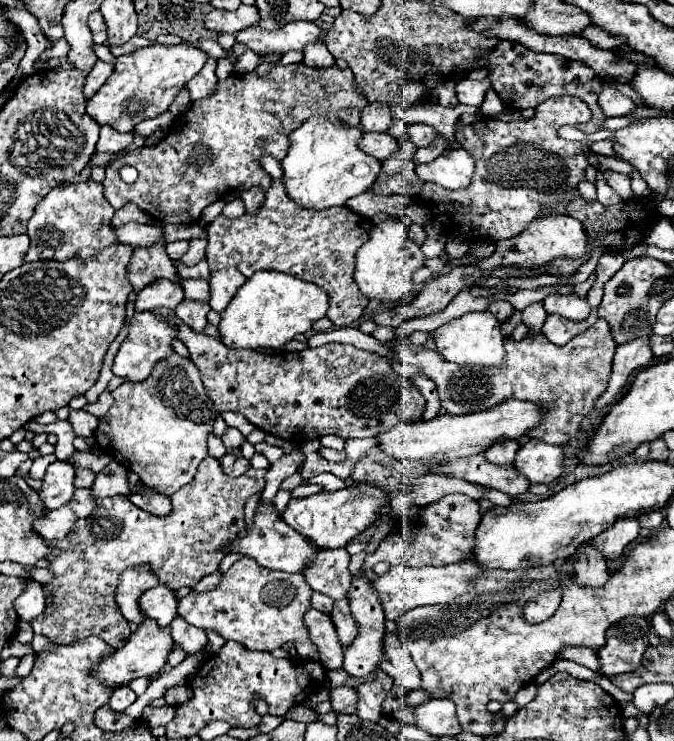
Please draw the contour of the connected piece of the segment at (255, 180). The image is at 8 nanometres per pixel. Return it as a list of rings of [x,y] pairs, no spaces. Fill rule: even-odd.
[[[270,54],[270,55],[260,55],[258,64],[260,65],[263,62],[271,62],[274,63],[275,66],[267,75],[257,75],[255,71],[251,71],[251,73],[243,73],[243,75],[239,75],[239,77],[227,77],[225,81],[219,81],[217,83],[217,93],[213,93],[213,97],[205,97],[205,101],[193,101],[191,103],[191,107],[187,109],[187,111],[183,111],[179,117],[177,117],[177,121],[173,121],[171,123],[171,127],[167,129],[167,133],[165,133],[165,137],[157,143],[157,145],[153,145],[153,147],[141,147],[141,149],[135,149],[135,151],[131,151],[131,153],[127,153],[125,157],[121,157],[121,159],[117,159],[109,169],[107,169],[107,177],[105,177],[105,181],[103,181],[103,193],[105,193],[105,199],[111,203],[111,207],[113,209],[121,209],[125,203],[135,203],[141,211],[145,211],[147,215],[151,215],[155,221],[159,221],[159,223],[177,223],[177,225],[187,225],[187,223],[197,223],[199,221],[199,215],[201,215],[201,211],[207,207],[207,205],[211,205],[213,201],[217,201],[217,199],[221,199],[221,197],[225,197],[225,193],[227,191],[231,191],[231,189],[239,189],[239,187],[243,187],[243,189],[249,189],[249,187],[253,187],[253,185],[259,185],[263,191],[265,189],[269,189],[269,183],[271,183],[271,177],[259,167],[259,157],[263,157],[263,155],[271,155],[271,157],[275,157],[275,159],[283,159],[285,157],[285,153],[287,153],[287,147],[289,147],[289,135],[293,133],[293,129],[297,129],[307,117],[313,117],[313,115],[325,115],[325,117],[330,117],[331,122],[335,121],[343,121],[345,125],[359,125],[359,119],[361,119],[361,109],[367,105],[367,101],[365,101],[365,97],[363,95],[359,95],[357,91],[355,91],[355,87],[353,87],[353,73],[349,71],[349,69],[337,69],[335,65],[333,67],[307,67],[305,63],[299,63],[299,65],[281,65],[279,64],[279,59],[282,54]],[[123,165],[133,165],[137,171],[139,171],[139,177],[137,177],[137,181],[135,183],[125,183],[121,177],[119,177],[119,169],[123,167]]]

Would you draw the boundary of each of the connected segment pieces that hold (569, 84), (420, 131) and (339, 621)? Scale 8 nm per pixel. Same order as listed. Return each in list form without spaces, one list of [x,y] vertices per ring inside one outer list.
[[[499,41],[491,51],[469,63],[469,69],[479,69],[479,67],[489,69],[491,87],[495,87],[497,95],[511,109],[529,109],[541,105],[541,101],[547,101],[549,97],[571,95],[585,101],[593,113],[591,121],[587,121],[585,125],[577,125],[577,129],[581,129],[583,133],[595,133],[599,125],[605,121],[605,115],[597,105],[597,97],[603,83],[593,73],[593,69],[589,69],[579,61],[569,61],[565,57],[547,55],[547,53],[535,53],[513,41]]]
[[[413,123],[413,125],[407,125],[407,135],[409,135],[409,139],[411,139],[411,143],[415,147],[427,147],[435,139],[437,131],[433,127],[429,127],[429,125]]]
[[[335,601],[329,617],[331,617],[331,621],[333,621],[335,629],[337,629],[341,645],[343,647],[351,645],[355,641],[355,637],[357,637],[357,627],[355,627],[355,621],[351,617],[347,601]]]

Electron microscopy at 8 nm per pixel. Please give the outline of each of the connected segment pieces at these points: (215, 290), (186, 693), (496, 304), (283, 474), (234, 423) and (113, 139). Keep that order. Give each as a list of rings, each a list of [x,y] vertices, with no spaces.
[[[237,269],[213,271],[211,279],[209,279],[209,291],[211,291],[209,305],[211,305],[211,309],[221,313],[227,307],[227,303],[235,297],[237,289],[243,283],[245,283],[245,277]]]
[[[169,687],[165,691],[165,697],[167,705],[179,705],[179,703],[185,703],[191,699],[191,689],[189,687]]]
[[[491,299],[487,309],[489,309],[499,321],[505,321],[505,319],[509,319],[509,317],[513,315],[513,307],[511,307],[511,303],[501,301],[501,299]]]
[[[297,447],[293,453],[283,455],[279,461],[271,463],[267,467],[267,473],[265,473],[265,489],[263,489],[260,502],[272,504],[277,491],[279,491],[279,485],[283,483],[283,479],[293,475],[303,461],[305,461],[305,455]]]
[[[227,411],[221,413],[221,416],[228,426],[239,429],[244,437],[247,437],[247,435],[249,435],[255,428],[255,426],[252,423],[249,423],[249,421],[247,421],[247,419],[245,419],[240,413]]]
[[[101,127],[99,141],[97,141],[97,153],[119,153],[123,147],[127,147],[133,141],[131,133],[119,133],[113,127]]]

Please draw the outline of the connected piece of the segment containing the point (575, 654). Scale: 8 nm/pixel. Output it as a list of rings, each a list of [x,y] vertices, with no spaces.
[[[563,647],[557,655],[557,659],[569,659],[573,663],[579,663],[591,671],[599,671],[599,663],[597,663],[597,655],[591,647]]]

